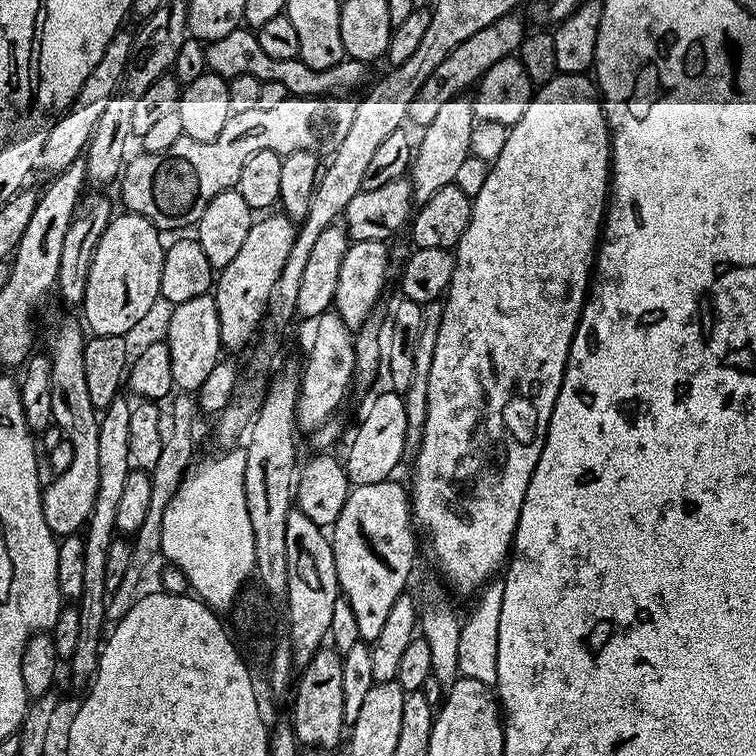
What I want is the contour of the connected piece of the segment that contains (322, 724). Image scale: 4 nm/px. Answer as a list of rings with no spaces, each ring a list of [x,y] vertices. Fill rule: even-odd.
[[[322,646],[314,654],[314,658],[310,658],[310,662],[303,665],[301,674],[294,684],[294,693],[296,697],[292,700],[292,717],[290,723],[294,734],[296,735],[297,745],[317,744],[320,748],[332,748],[336,743],[341,743],[342,737],[346,732],[344,723],[344,707],[342,706],[342,666],[344,665],[341,653],[337,652],[331,646]]]

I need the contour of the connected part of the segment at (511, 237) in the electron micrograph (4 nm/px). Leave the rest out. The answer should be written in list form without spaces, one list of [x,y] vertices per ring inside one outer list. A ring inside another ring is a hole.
[[[558,74],[550,84],[543,85],[533,95],[526,106],[526,114],[522,114],[522,118],[518,118],[518,122],[507,129],[508,137],[505,138],[492,169],[485,174],[480,189],[474,192],[470,222],[454,249],[456,269],[448,283],[442,326],[438,326],[438,342],[434,342],[434,363],[430,366],[426,390],[426,426],[422,430],[420,449],[414,453],[416,465],[412,468],[410,503],[415,527],[424,528],[428,548],[432,551],[437,566],[444,571],[443,579],[448,579],[460,592],[475,593],[483,588],[509,559],[516,538],[516,523],[521,516],[522,502],[526,498],[526,486],[544,449],[548,423],[560,393],[560,383],[564,380],[568,351],[590,291],[590,277],[594,272],[598,241],[602,235],[606,205],[610,199],[610,133],[608,122],[604,118],[603,103],[595,95],[592,97],[584,92],[567,92],[564,89],[584,88],[587,84],[590,84],[587,75]]]

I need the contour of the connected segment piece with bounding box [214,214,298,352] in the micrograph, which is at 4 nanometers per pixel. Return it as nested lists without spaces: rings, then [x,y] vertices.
[[[283,214],[268,216],[265,220],[257,219],[250,234],[246,234],[246,242],[242,242],[242,247],[238,249],[238,255],[230,261],[230,266],[219,269],[214,280],[214,295],[218,306],[220,342],[227,351],[228,348],[232,352],[239,348],[247,349],[260,331],[270,290],[286,266],[297,229],[293,220]]]

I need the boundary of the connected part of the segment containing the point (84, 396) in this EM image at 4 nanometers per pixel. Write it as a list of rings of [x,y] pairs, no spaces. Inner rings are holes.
[[[79,323],[64,324],[52,336],[52,418],[54,424],[61,429],[66,439],[74,446],[74,462],[70,462],[70,470],[59,473],[52,485],[42,492],[42,514],[46,518],[46,526],[58,538],[79,533],[92,517],[94,498],[98,494],[98,409],[90,402],[90,394],[86,390],[86,366],[84,365],[84,342],[86,332]]]

